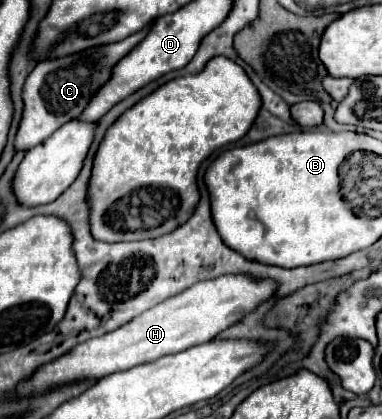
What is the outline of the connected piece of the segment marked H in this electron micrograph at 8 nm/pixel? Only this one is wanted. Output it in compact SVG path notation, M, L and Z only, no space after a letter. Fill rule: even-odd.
M222 275L218 279L196 283L194 287L166 299L158 307L138 315L126 327L120 327L98 339L90 339L74 347L74 351L54 359L54 363L42 365L28 383L20 385L22 395L40 393L56 383L78 379L102 379L110 373L132 369L146 361L154 361L162 355L184 351L192 345L212 341L218 333L238 323L244 315L252 313L258 305L268 301L278 289L272 279L246 279L246 275Z

